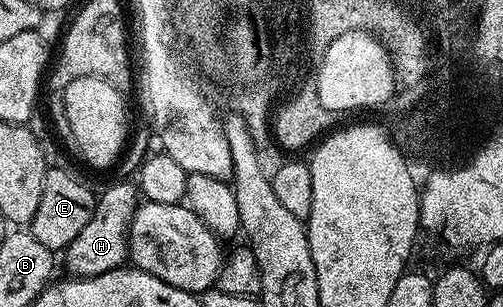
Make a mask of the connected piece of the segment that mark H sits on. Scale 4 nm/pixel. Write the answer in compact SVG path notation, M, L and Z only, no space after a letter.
M134 182L115 183L102 196L98 196L95 211L89 225L73 237L73 241L61 252L61 263L67 266L66 274L76 279L97 277L101 273L116 271L128 262L127 228L131 226L131 215L137 206L137 187Z

